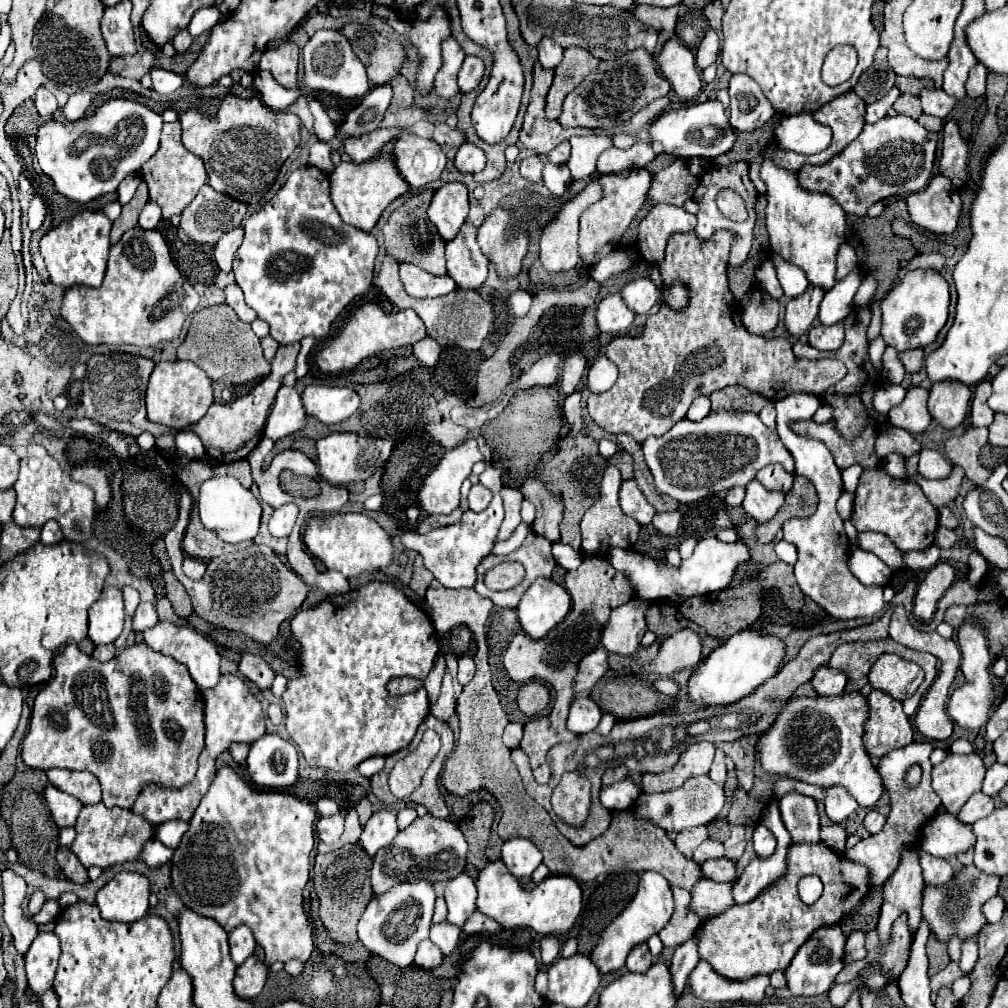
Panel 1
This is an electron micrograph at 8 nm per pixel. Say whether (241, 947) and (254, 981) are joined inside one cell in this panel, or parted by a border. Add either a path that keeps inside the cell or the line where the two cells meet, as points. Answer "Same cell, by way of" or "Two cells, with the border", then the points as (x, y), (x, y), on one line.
Two cells, with the border (237, 966), (242, 965), (242, 963), (244, 963), (244, 961), (246, 961), (246, 959), (250, 957), (250, 955), (254, 954)

